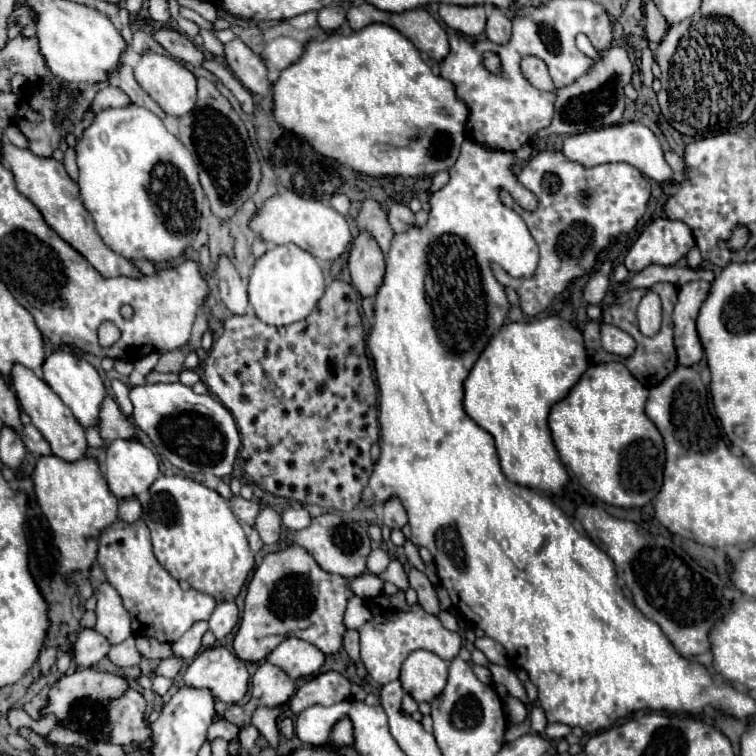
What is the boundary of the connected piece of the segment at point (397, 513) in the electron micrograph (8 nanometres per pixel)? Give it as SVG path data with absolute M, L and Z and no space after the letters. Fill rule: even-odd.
M390 498L388 502L384 502L384 518L382 518L384 526L388 526L390 530L402 530L406 522L408 522L408 516L398 498Z

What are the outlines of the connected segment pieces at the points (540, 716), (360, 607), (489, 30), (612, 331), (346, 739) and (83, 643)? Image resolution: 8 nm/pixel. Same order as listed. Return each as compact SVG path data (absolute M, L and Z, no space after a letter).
M534 708L532 710L532 730L534 732L538 732L538 734L542 734L544 732L544 728L546 728L546 718L544 718L544 710L542 708Z
M352 596L352 598L348 600L346 612L344 612L344 626L346 626L348 630L356 630L356 628L360 628L368 618L370 618L370 610L366 608L364 600L358 598L358 596Z
M496 6L488 10L488 22L486 22L486 38L494 44L506 44L512 36L510 30L510 18Z
M602 324L602 348L618 356L630 356L636 348L636 342L616 326Z
M342 718L334 732L332 732L332 744L334 746L352 746L352 724L348 718Z
M86 628L78 634L78 640L74 644L74 660L84 668L94 666L108 654L110 646L112 644L108 644L106 636L100 636L100 632L94 628Z

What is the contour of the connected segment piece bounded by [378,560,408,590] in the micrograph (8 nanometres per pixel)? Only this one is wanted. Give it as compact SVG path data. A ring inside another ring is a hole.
M392 560L386 568L386 572L381 573L378 577L384 581L394 582L400 590L408 588L408 574L406 574L406 566L400 560Z

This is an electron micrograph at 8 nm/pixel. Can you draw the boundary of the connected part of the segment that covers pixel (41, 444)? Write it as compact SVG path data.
M34 424L24 426L22 430L22 440L26 444L26 448L38 456L50 454L50 444L44 440L44 436L38 432L38 428L34 428Z

